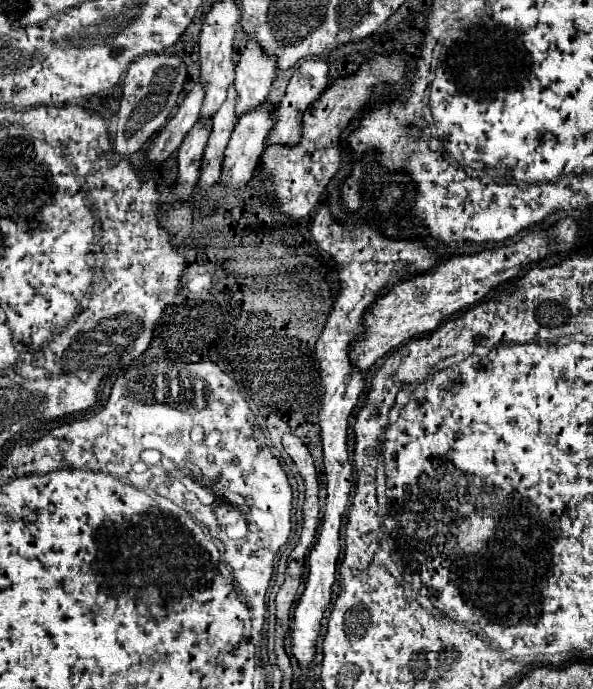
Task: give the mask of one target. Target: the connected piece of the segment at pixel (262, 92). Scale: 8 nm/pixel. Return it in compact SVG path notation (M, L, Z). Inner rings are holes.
M250 40L246 44L244 54L240 56L240 62L236 64L236 82L234 82L238 94L236 118L256 110L258 104L264 102L274 78L276 78L274 56L264 54L256 44L256 40Z

